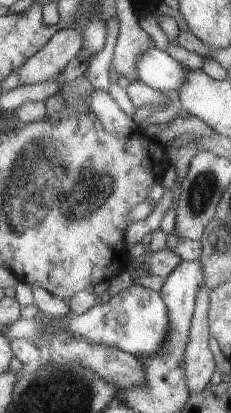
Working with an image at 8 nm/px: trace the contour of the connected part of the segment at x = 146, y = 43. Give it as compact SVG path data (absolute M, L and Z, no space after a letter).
M121 20L121 32L117 36L112 68L129 80L138 79L137 60L153 47L155 41L137 24L137 20Z

